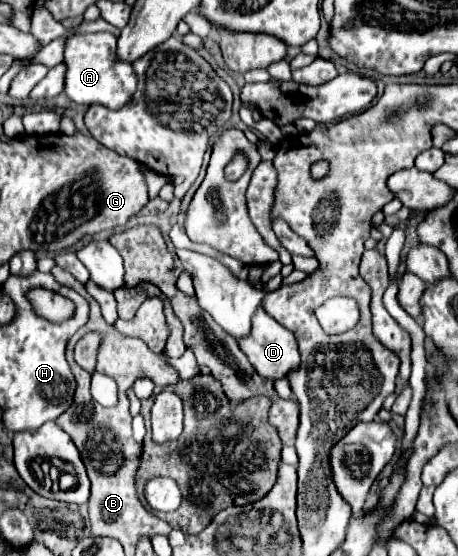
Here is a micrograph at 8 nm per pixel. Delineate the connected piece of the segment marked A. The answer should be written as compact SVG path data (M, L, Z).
M112 33L70 35L64 45L62 63L66 65L64 93L74 103L104 103L106 107L122 107L132 97L132 91L136 91L136 77L132 75L132 65L116 59L116 37Z

